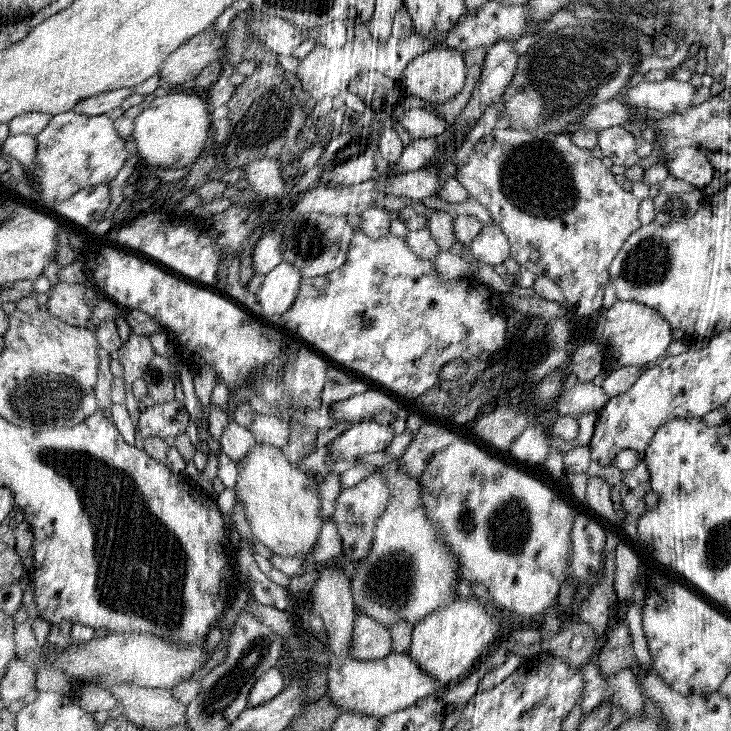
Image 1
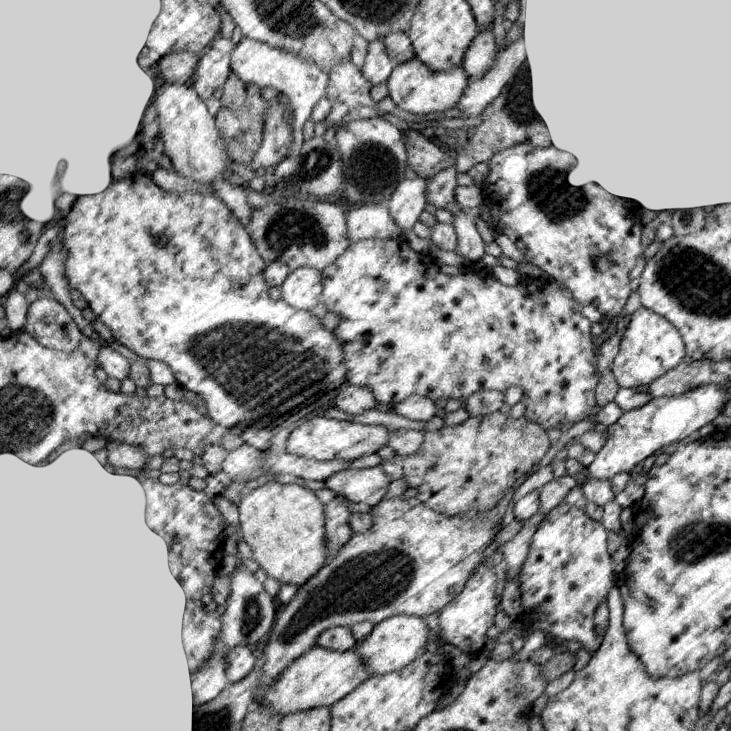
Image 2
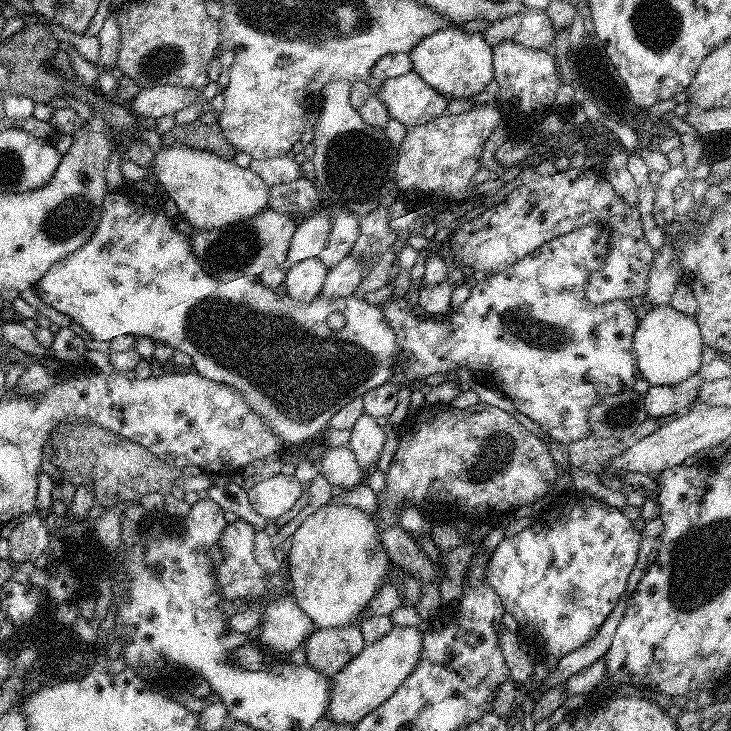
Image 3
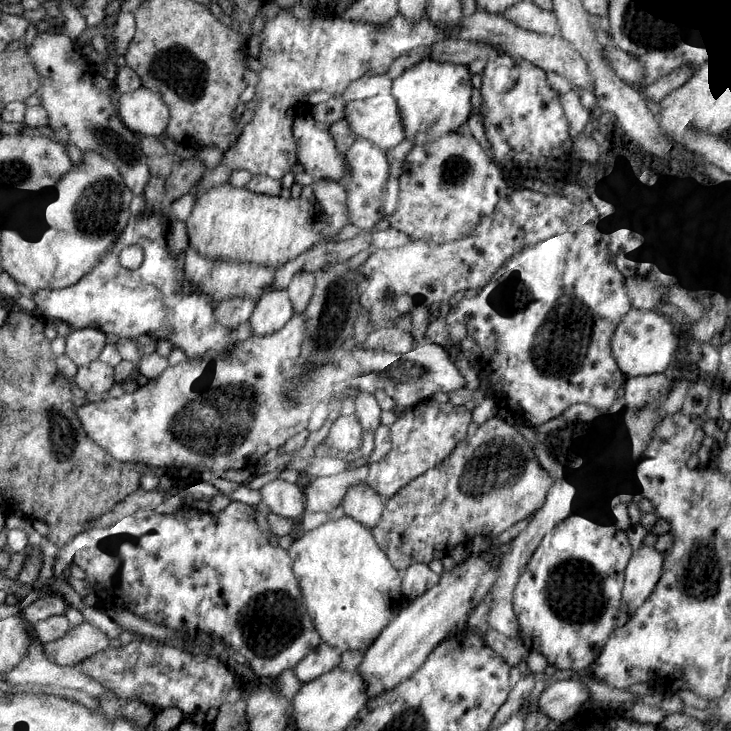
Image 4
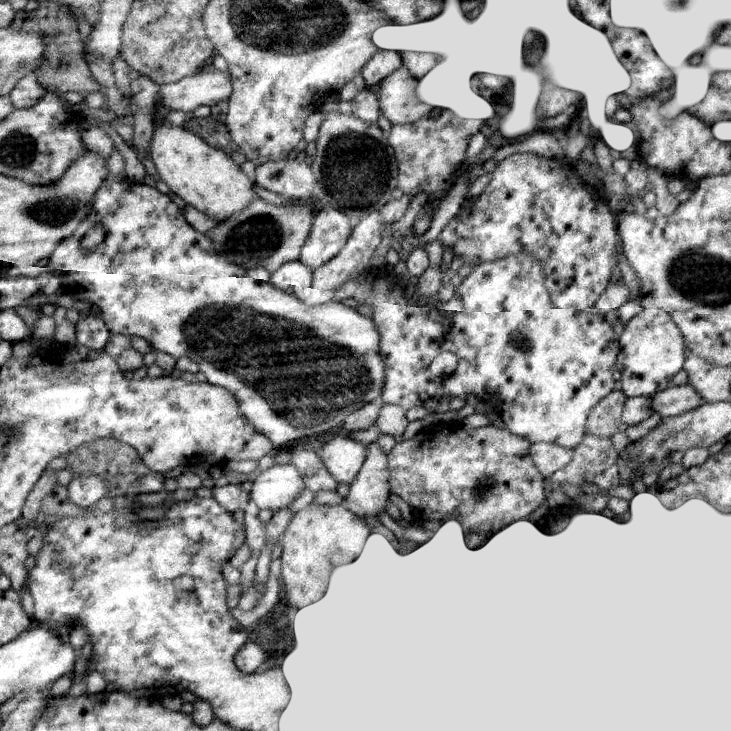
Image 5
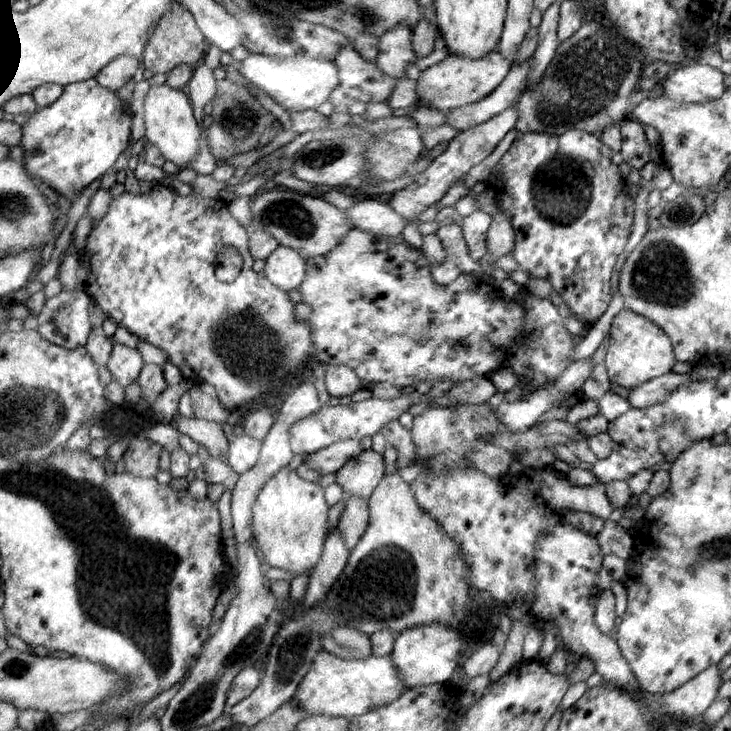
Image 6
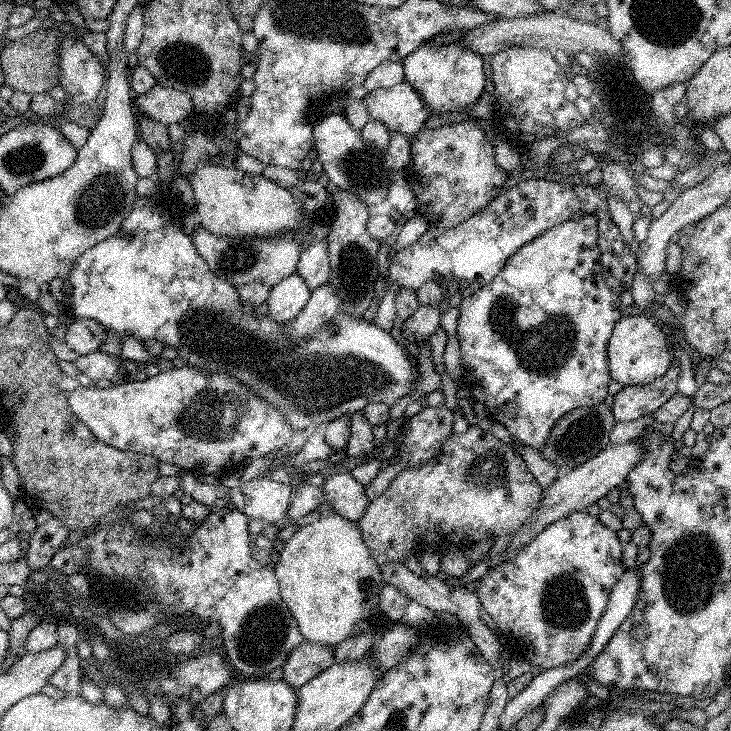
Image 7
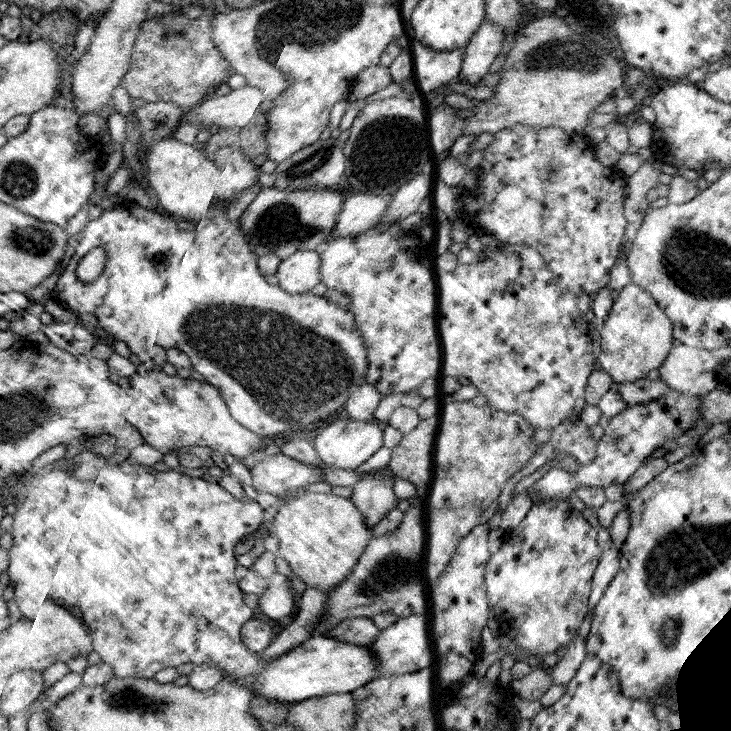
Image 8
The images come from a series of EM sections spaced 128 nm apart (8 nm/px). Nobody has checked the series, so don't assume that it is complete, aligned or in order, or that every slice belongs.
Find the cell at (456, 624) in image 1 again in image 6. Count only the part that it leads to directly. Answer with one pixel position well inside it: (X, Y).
(427, 656)

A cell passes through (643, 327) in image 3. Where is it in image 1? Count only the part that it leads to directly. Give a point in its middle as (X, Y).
(632, 335)

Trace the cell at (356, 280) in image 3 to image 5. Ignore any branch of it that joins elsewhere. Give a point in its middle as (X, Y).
(354, 258)

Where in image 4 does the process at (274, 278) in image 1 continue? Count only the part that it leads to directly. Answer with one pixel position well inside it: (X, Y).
(273, 310)

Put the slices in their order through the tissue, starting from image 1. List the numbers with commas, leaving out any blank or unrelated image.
1, 6, 2, 8, 5, 3, 7, 4

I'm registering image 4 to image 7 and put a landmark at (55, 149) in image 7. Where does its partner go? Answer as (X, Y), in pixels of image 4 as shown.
(45, 156)

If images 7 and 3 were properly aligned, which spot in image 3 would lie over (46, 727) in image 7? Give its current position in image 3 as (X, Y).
(59, 717)

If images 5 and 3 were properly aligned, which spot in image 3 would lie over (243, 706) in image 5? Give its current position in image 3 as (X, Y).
(254, 701)

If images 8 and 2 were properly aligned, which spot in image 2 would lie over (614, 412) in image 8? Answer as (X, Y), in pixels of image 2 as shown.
(619, 418)

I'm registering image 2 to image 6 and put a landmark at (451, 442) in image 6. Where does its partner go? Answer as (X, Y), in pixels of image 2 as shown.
(473, 457)

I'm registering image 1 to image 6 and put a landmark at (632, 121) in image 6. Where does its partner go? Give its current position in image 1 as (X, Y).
(614, 126)

